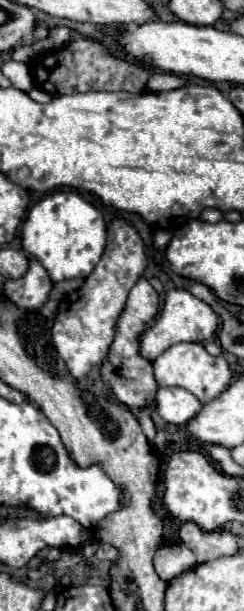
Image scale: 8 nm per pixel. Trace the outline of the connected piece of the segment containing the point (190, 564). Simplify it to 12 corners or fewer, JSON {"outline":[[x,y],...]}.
{"outline":[[164,544],[156,550],[160,580],[188,572],[196,556],[184,544]]}

